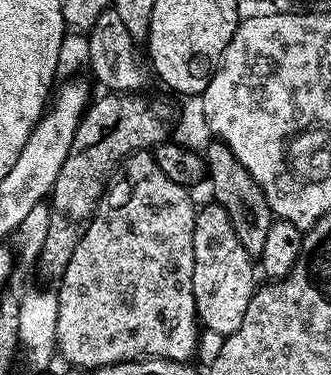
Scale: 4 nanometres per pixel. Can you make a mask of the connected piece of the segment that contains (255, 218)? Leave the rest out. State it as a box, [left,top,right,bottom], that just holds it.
[205,141,273,257]

